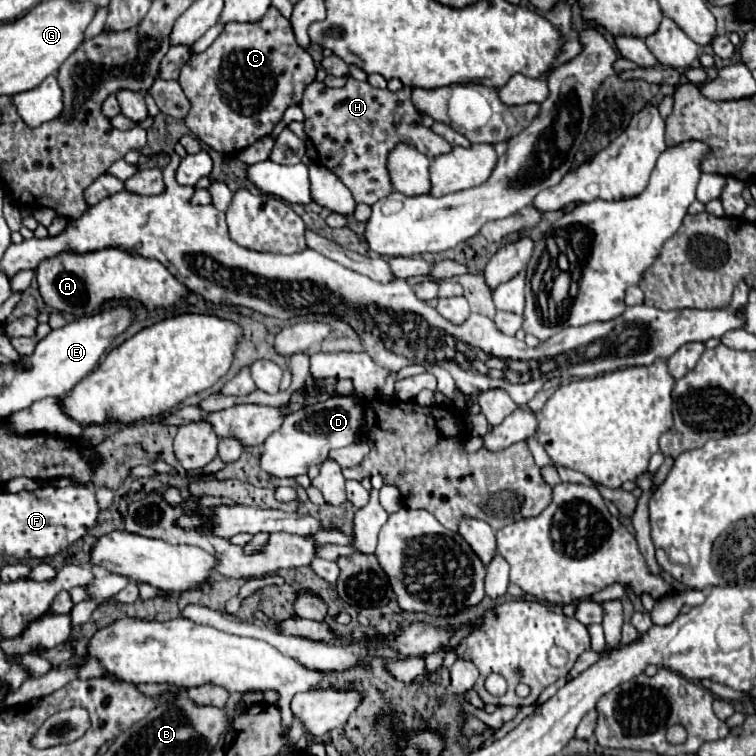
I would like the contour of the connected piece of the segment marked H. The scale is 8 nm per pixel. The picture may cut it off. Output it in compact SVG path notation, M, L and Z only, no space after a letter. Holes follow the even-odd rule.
M348 77L348 83L340 89L330 89L314 81L304 91L300 107L306 117L306 135L318 153L314 161L334 171L350 189L356 203L374 205L378 199L392 193L386 155L398 141L406 141L430 159L452 149L440 135L422 125L422 115L412 105L410 93L410 87L392 93L388 89L376 89L366 81L356 81L354 77ZM338 151L342 151L342 163L336 165L334 161L340 159Z

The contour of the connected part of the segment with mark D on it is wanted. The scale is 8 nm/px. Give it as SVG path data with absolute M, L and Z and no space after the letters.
M354 395L350 397L330 397L308 405L300 411L286 415L280 431L274 431L264 441L264 451L260 465L266 473L274 477L298 477L308 473L310 467L320 467L332 449L350 445L358 433L364 429L364 407Z

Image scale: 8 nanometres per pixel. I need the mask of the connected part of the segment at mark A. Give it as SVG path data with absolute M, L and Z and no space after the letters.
M108 247L90 253L64 251L56 257L44 259L36 267L36 279L40 295L46 305L70 313L74 317L92 315L106 299L138 299L148 309L168 307L186 295L186 287L170 275L170 271L156 259L132 255L124 249Z

